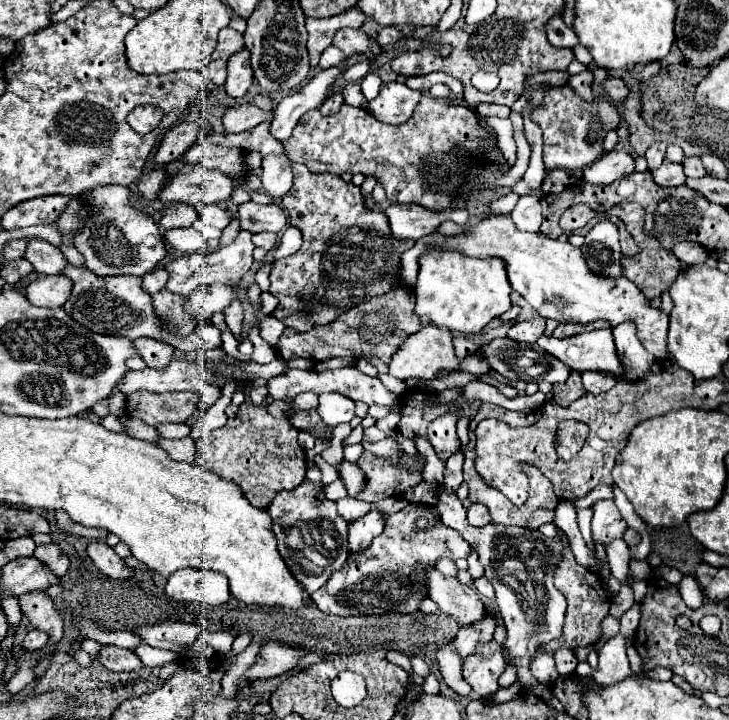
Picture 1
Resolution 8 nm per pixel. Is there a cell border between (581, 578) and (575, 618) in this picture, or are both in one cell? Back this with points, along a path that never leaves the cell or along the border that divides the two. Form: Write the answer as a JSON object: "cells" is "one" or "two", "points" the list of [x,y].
{"cells":"one","points":[[574,587],[573,611]]}

